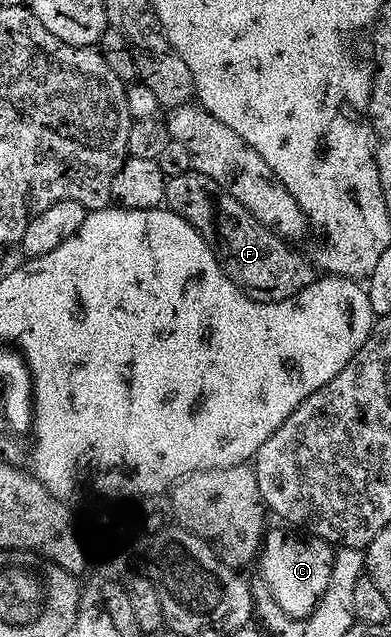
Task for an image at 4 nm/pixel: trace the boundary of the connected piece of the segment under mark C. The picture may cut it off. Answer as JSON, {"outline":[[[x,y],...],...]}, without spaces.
{"outline":[[[275,528],[272,532],[270,529],[264,535],[257,565],[259,564],[259,572],[263,575],[262,583],[271,592],[275,604],[281,606],[287,616],[294,617],[296,614],[312,612],[318,606],[329,586],[336,549],[319,536],[283,528]]]}

